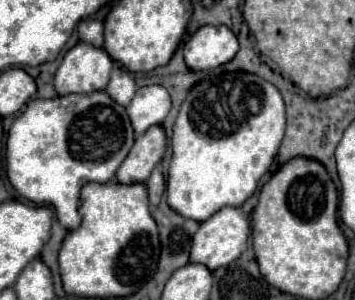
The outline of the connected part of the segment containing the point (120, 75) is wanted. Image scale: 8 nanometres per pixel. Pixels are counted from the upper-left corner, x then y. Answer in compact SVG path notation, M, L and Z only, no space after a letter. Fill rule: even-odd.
M116 67L112 71L112 77L110 77L110 83L106 87L106 93L116 99L116 103L120 103L122 107L126 107L130 101L132 101L132 95L136 93L136 83L134 79L130 77L128 71Z

